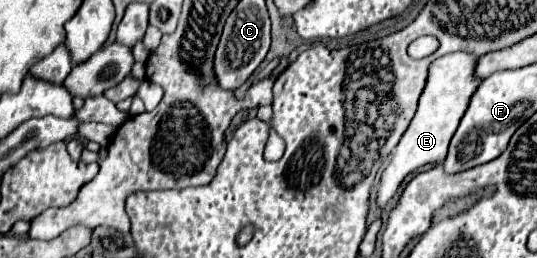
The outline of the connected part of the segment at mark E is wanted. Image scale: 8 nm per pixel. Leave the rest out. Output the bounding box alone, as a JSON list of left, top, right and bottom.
[378,52,482,208]

